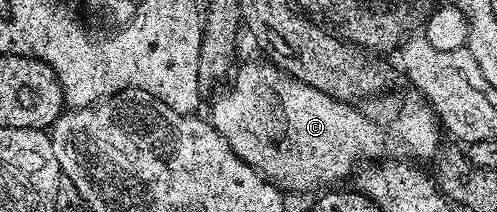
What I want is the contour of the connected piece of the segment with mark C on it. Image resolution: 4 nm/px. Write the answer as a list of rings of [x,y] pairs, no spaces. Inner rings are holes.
[[[264,62],[265,64],[245,64],[242,63],[236,69],[235,75],[232,77],[229,89],[222,96],[217,96],[213,100],[213,109],[207,113],[208,119],[211,121],[213,129],[225,139],[231,146],[231,150],[235,150],[235,154],[243,162],[254,165],[262,176],[273,181],[278,188],[289,192],[305,192],[308,188],[317,188],[320,184],[329,184],[325,186],[337,186],[340,180],[345,180],[354,175],[355,169],[362,163],[360,162],[364,156],[377,156],[373,158],[381,158],[386,154],[396,154],[401,158],[408,158],[413,162],[421,162],[417,160],[432,161],[436,157],[439,149],[442,147],[441,136],[443,137],[443,129],[438,121],[436,112],[433,111],[428,100],[416,91],[409,90],[409,93],[402,98],[397,104],[397,109],[394,110],[393,116],[389,116],[386,120],[376,120],[369,112],[364,112],[364,107],[358,106],[356,103],[347,100],[336,100],[333,96],[327,95],[323,90],[315,90],[315,86],[305,84],[301,80],[295,79],[288,72],[282,72],[274,63]]]

